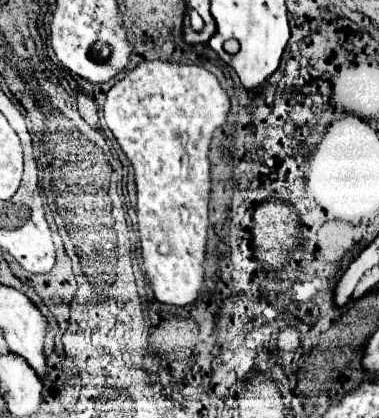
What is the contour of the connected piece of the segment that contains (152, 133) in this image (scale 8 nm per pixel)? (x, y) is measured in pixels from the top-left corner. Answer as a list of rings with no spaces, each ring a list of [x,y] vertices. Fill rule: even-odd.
[[[164,60],[138,64],[106,94],[106,124],[136,170],[136,215],[146,276],[156,300],[170,306],[196,302],[204,284],[210,142],[215,130],[224,126],[228,110],[230,100],[212,72]]]

